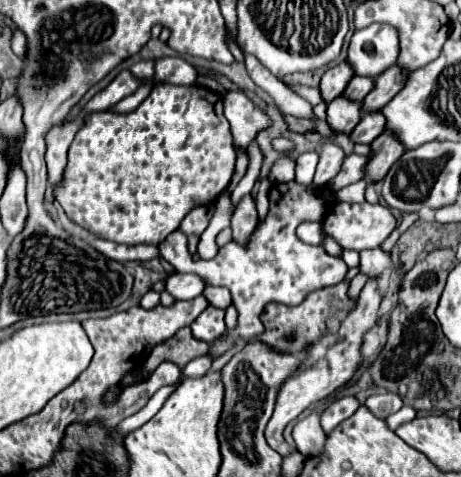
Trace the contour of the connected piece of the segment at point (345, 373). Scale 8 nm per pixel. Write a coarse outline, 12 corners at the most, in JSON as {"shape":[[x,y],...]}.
{"shape":[[378,279],[360,291],[340,331],[308,349],[282,385],[266,427],[268,445],[296,451],[284,429],[306,407],[346,385],[378,321]]}

